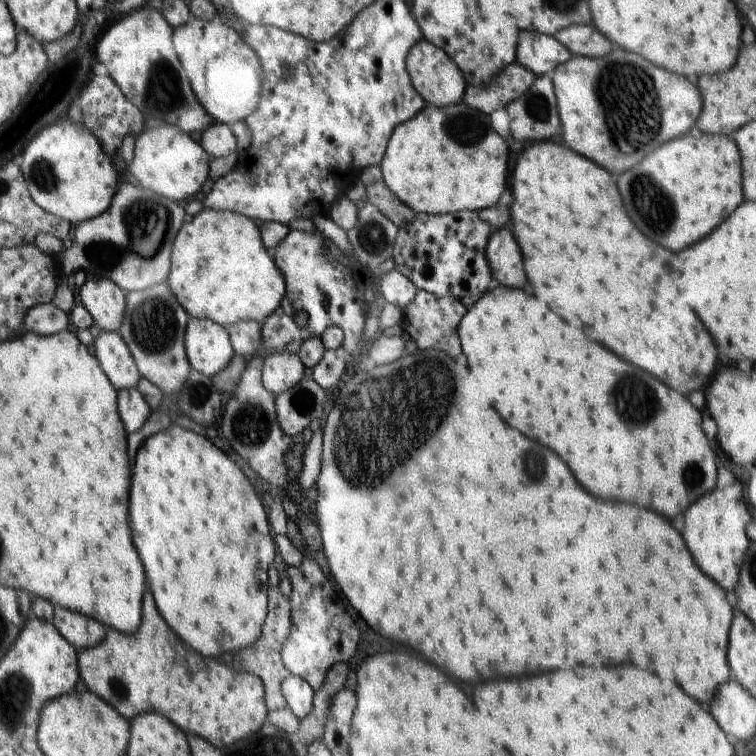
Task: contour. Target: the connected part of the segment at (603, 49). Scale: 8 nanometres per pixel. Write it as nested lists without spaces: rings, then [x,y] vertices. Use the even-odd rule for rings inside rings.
[[[592,23],[572,25],[555,32],[554,38],[564,45],[572,55],[598,58],[608,54],[614,47]]]

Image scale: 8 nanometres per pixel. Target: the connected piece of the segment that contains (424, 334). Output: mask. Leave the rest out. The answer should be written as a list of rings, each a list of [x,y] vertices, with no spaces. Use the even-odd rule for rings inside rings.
[[[417,290],[414,300],[405,306],[402,328],[411,338],[416,338],[420,348],[438,349],[452,360],[466,360],[460,350],[459,324],[468,310],[462,300],[454,297],[439,297],[425,290]]]

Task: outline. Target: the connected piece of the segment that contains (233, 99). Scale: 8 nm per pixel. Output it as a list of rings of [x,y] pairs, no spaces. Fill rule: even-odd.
[[[191,14],[184,26],[173,30],[173,45],[196,98],[214,121],[231,126],[256,110],[263,83],[261,66],[242,35],[230,26],[215,25]]]

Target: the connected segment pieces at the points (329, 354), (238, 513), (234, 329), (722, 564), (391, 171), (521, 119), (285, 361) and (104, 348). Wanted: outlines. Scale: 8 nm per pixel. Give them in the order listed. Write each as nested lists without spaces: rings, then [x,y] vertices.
[[[343,345],[326,350],[322,360],[313,368],[316,384],[326,392],[334,390],[334,387],[340,385],[340,376],[349,368],[348,358]]]
[[[171,424],[168,430],[150,436],[138,448],[136,458],[134,458],[134,468],[132,468],[132,484],[130,484],[130,492],[128,492],[128,524],[130,524],[130,530],[132,530],[132,542],[134,542],[134,548],[136,548],[138,556],[140,556],[140,560],[142,560],[144,572],[148,576],[148,582],[150,582],[158,612],[162,614],[166,624],[182,638],[182,642],[188,644],[190,648],[194,648],[196,652],[200,652],[202,656],[216,658],[216,656],[226,654],[226,652],[236,652],[253,645],[262,634],[262,627],[267,615],[267,592],[270,588],[268,568],[274,562],[274,552],[276,550],[276,547],[274,548],[274,533],[266,516],[269,516],[268,510],[264,510],[260,498],[256,496],[252,484],[242,474],[242,470],[234,464],[234,460],[230,460],[222,450],[218,450],[204,436]]]
[[[239,320],[225,329],[236,354],[247,359],[256,354],[256,350],[260,348],[262,342],[259,322]]]
[[[736,482],[726,490],[718,490],[704,494],[698,502],[694,502],[686,512],[684,512],[684,542],[690,546],[692,556],[696,558],[700,570],[716,580],[718,586],[724,586],[726,596],[730,604],[736,604],[734,586],[739,579],[739,572],[743,563],[745,552],[748,550],[751,541],[746,534],[746,525],[752,522],[745,502],[745,488]]]
[[[464,101],[445,107],[437,107],[434,105],[426,105],[424,110],[410,118],[409,121],[403,122],[396,126],[389,138],[384,158],[380,165],[383,181],[387,187],[406,205],[416,213],[428,213],[431,215],[441,215],[442,213],[456,213],[460,211],[476,211],[493,207],[500,204],[500,194],[506,188],[506,158],[508,158],[507,142],[492,128],[490,117],[481,112],[481,110],[469,107]]]
[[[537,76],[524,94],[505,106],[511,136],[518,142],[550,140],[558,134],[561,122],[553,82]]]
[[[275,352],[265,357],[262,367],[262,382],[264,388],[274,396],[296,386],[305,376],[305,366],[297,354]]]
[[[101,331],[94,348],[97,363],[117,391],[137,388],[142,376],[119,333]]]

